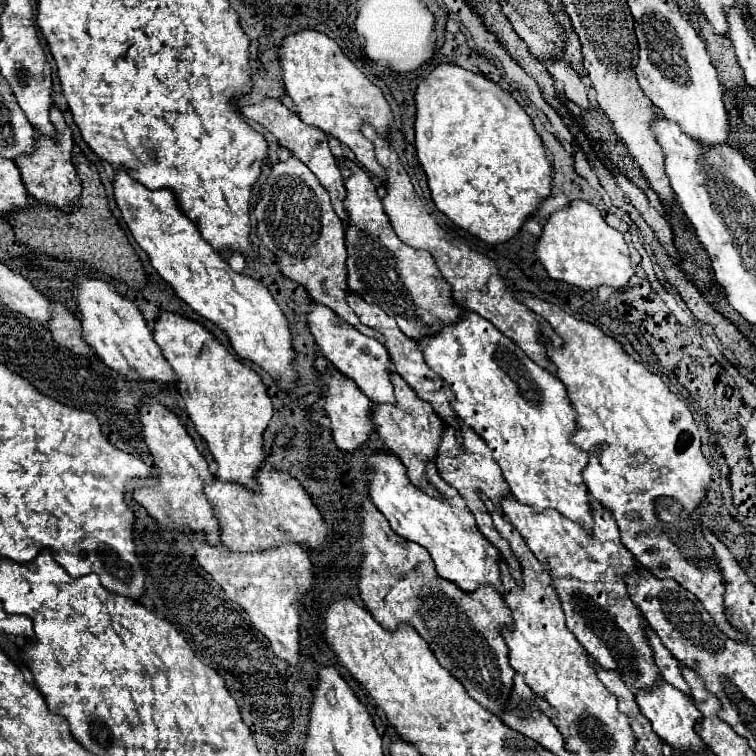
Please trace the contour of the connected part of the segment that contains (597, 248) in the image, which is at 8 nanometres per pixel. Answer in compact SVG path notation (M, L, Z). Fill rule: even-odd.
M571 200L565 208L553 212L547 218L535 244L535 254L553 280L561 280L583 290L597 288L599 284L621 290L635 274L623 234L611 228L603 220L601 212L585 200Z

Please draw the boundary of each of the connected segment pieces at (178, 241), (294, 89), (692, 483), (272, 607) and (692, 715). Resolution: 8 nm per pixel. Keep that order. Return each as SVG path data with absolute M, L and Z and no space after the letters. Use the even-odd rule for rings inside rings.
M115 170L113 178L115 202L137 244L149 254L151 266L169 282L177 296L185 300L197 314L215 322L231 338L233 350L265 368L283 390L293 390L297 372L291 368L295 356L287 320L273 300L267 286L253 276L233 272L227 260L203 240L197 226L183 214L173 190L147 190L137 184L125 170Z
M303 28L297 34L287 34L279 46L279 64L285 82L285 92L291 96L299 116L311 124L321 128L323 132L337 136L343 144L347 144L357 160L373 172L379 180L385 180L383 168L375 160L373 144L361 134L361 122L367 120L371 126L387 138L389 126L393 122L391 108L381 92L339 48L339 44L323 32L313 32L311 28Z
M517 292L519 298L525 296L525 304L541 314L547 322L557 322L555 332L563 338L563 344L555 348L545 340L547 356L557 366L557 378L565 384L569 400L575 410L577 430L571 434L571 442L587 452L589 462L583 468L583 480L593 494L593 498L607 506L621 530L621 542L633 552L637 562L649 568L657 578L675 578L685 590L693 592L705 610L711 614L713 622L733 640L743 640L743 636L731 628L723 614L723 592L725 584L717 560L713 558L709 542L701 534L701 526L695 518L695 510L701 506L705 490L711 482L711 466L701 454L699 430L693 422L689 408L665 386L665 382L651 374L643 364L635 362L621 342L607 336L601 328L591 322L577 320L569 316L555 304L549 304L531 292ZM667 468L663 476L661 470Z
M193 534L195 558L225 590L227 598L237 602L251 618L253 626L271 642L275 656L289 664L299 662L299 596L311 588L313 570L309 554L295 542L271 546L253 554L229 550L223 544L209 542L207 534Z
M659 676L651 688L637 690L635 700L637 700L641 712L649 718L655 734L661 740L665 740L667 744L671 744L673 748L679 748L679 750L703 748L701 738L695 734L695 724L697 724L697 720L701 720L701 712L697 710L697 706L693 704L693 700L689 696L685 696L681 690L671 686L663 676Z

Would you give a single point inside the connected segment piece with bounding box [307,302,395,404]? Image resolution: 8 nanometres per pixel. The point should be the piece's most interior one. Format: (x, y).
(363, 359)

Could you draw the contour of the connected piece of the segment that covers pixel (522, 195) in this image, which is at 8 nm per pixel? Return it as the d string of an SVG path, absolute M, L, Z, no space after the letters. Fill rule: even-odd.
M439 64L437 68L431 70L429 76L419 80L419 86L417 86L417 92L415 92L415 108L417 108L417 112L415 112L415 148L417 148L419 162L421 162L423 170L427 172L427 182L429 182L429 190L431 190L435 206L449 220L453 220L457 226L471 232L473 236L477 236L483 242L499 244L499 242L513 238L519 232L521 224L531 216L531 212L541 204L541 200L545 196L549 196L549 190L551 190L551 164L547 160L547 150L543 146L541 136L533 128L533 120L523 110L523 106L511 96L511 92L503 90L497 82L489 80L485 74L477 74L477 72L471 72L471 70L459 68L455 64Z

